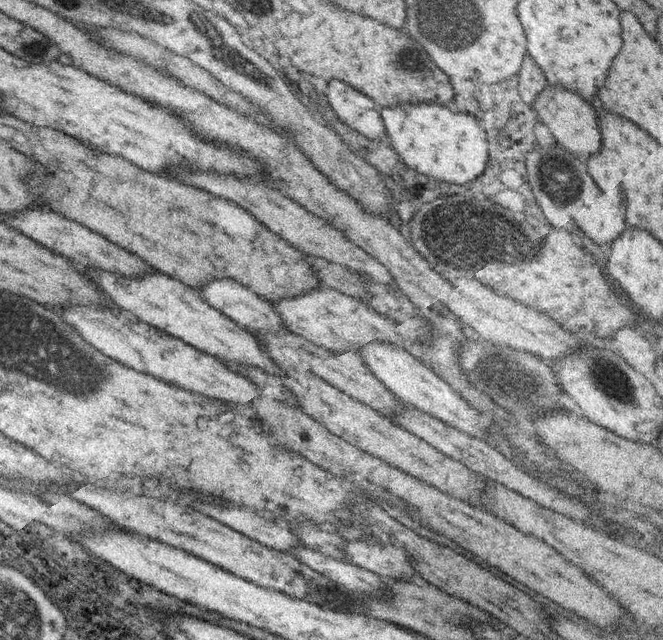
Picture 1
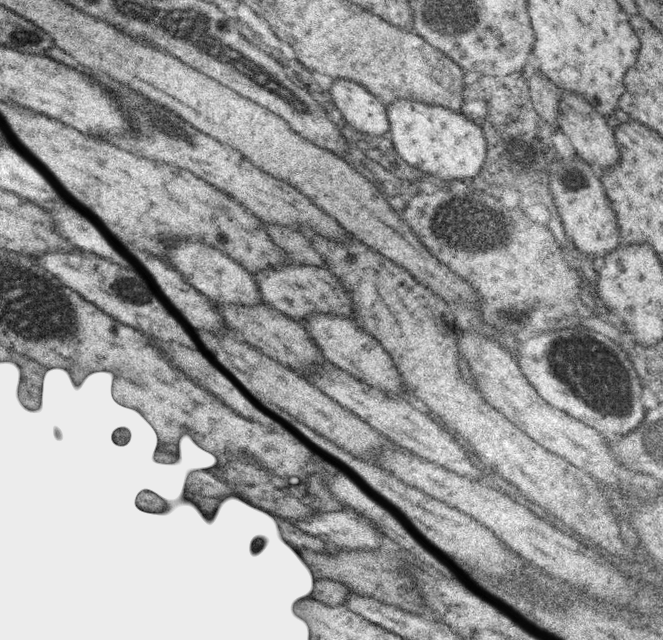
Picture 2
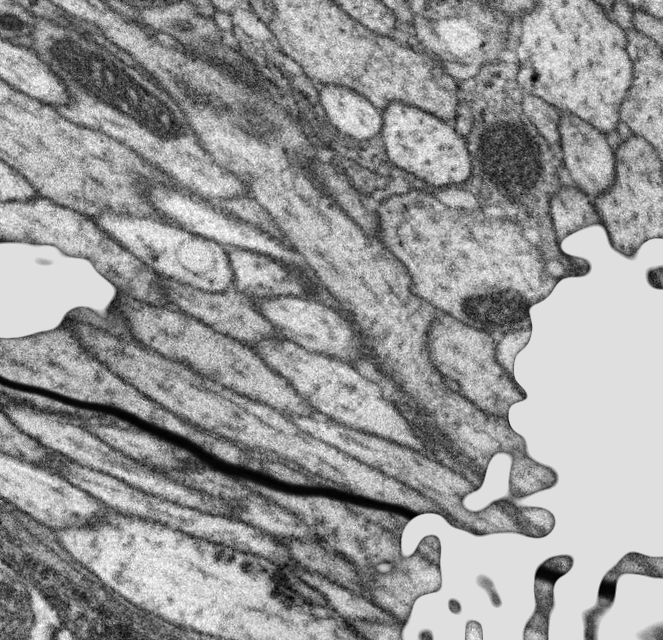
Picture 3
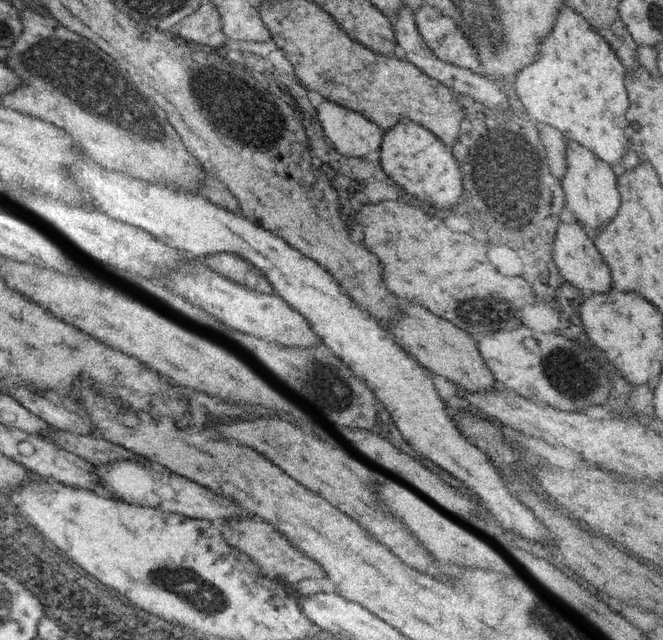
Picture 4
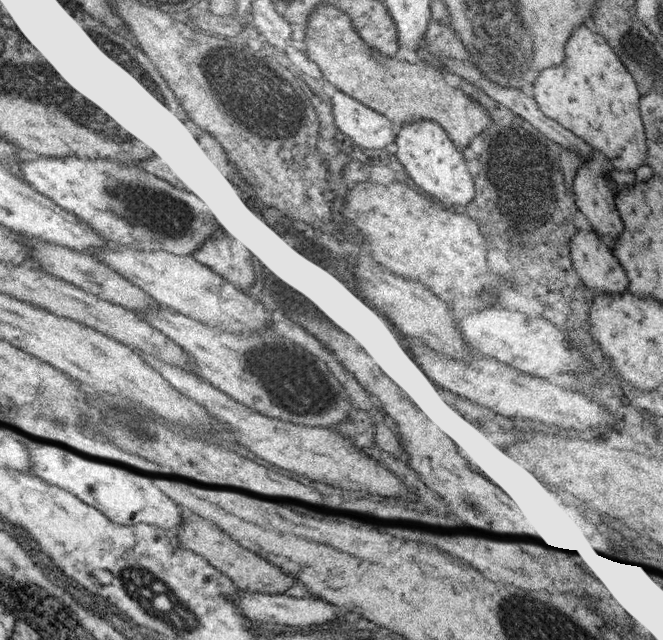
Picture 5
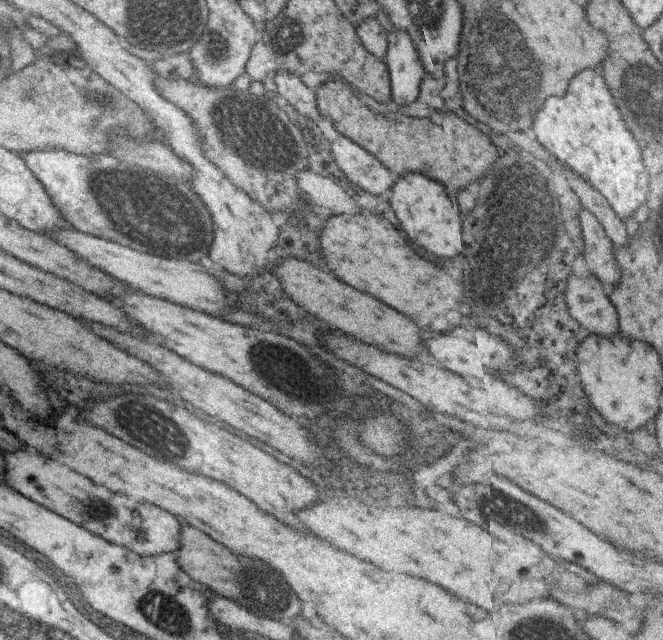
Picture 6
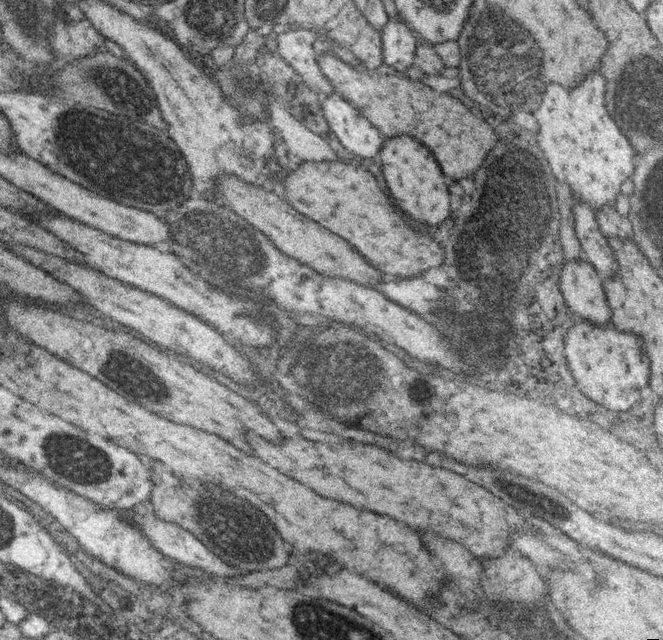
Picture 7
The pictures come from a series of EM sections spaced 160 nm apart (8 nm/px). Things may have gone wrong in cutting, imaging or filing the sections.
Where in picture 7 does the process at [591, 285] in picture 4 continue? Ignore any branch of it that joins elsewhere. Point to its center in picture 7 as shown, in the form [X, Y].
[582, 288]

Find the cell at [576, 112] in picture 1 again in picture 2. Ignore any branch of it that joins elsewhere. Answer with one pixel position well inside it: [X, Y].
[594, 144]

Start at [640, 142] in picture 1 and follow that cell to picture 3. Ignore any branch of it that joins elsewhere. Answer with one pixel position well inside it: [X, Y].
[635, 211]

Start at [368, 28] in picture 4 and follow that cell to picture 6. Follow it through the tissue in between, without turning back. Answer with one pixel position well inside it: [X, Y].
[310, 34]

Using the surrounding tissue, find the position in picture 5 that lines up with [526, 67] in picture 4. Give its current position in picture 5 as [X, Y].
[538, 58]

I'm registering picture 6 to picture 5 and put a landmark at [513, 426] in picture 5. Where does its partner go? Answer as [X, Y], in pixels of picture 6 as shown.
[511, 437]

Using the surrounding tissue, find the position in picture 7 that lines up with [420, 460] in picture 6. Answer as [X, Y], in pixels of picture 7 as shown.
[408, 412]

